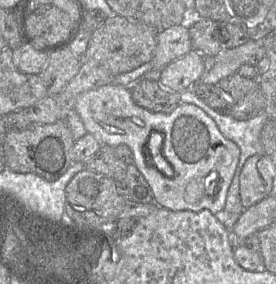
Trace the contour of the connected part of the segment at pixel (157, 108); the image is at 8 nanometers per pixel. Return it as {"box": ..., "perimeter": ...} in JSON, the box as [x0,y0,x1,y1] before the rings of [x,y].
{"box":[126,78,181,114],"perimeter":[[[141,78],[126,87],[135,104],[150,112],[168,114],[181,103],[179,92],[163,88],[158,81]]]}

